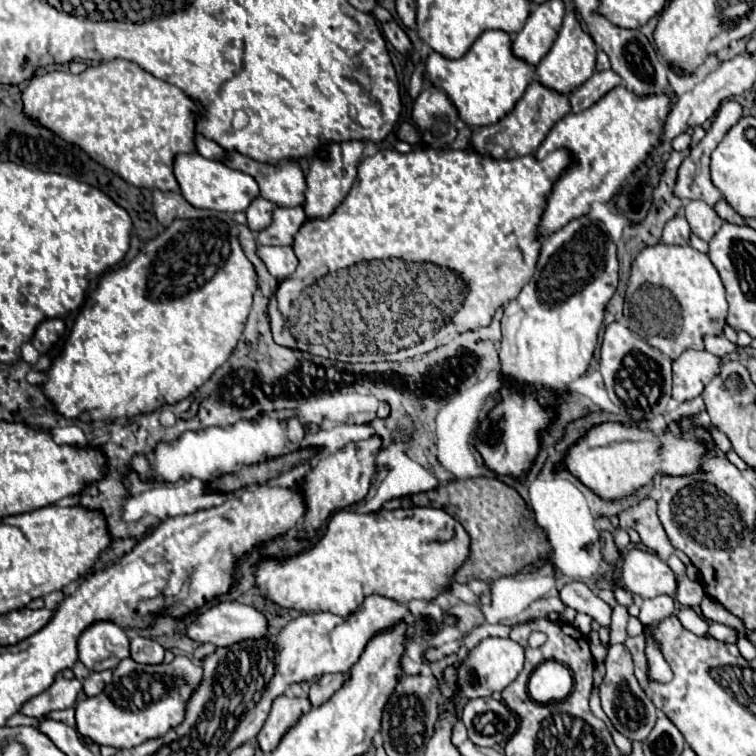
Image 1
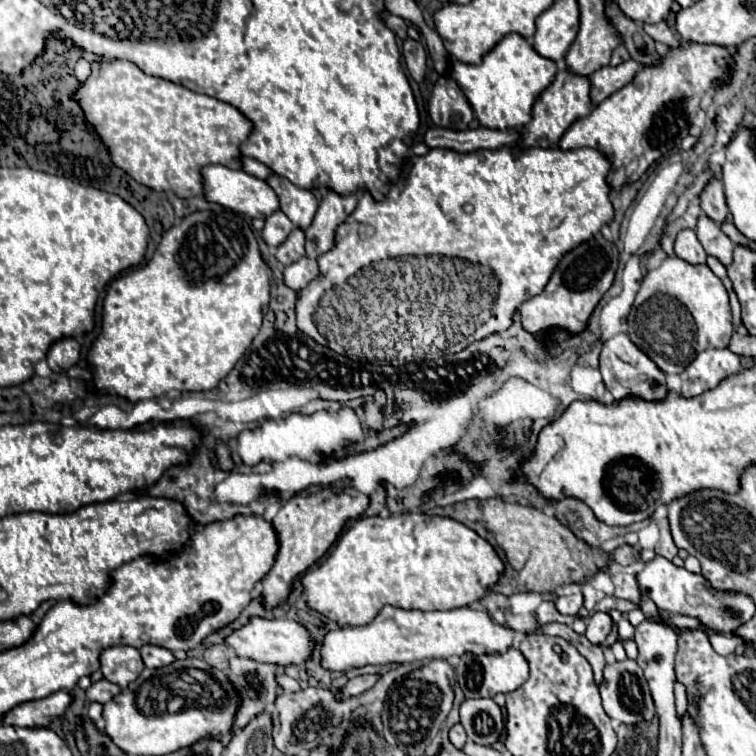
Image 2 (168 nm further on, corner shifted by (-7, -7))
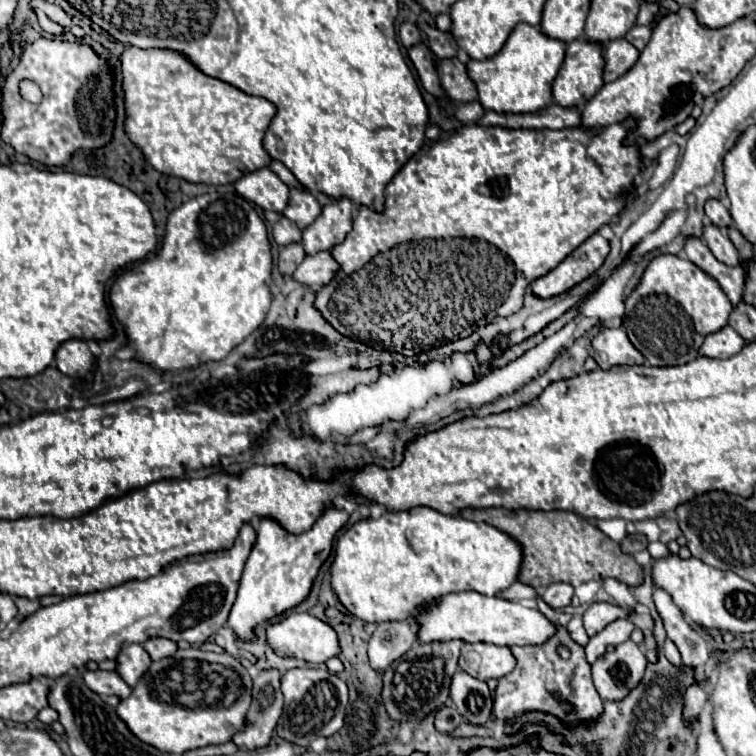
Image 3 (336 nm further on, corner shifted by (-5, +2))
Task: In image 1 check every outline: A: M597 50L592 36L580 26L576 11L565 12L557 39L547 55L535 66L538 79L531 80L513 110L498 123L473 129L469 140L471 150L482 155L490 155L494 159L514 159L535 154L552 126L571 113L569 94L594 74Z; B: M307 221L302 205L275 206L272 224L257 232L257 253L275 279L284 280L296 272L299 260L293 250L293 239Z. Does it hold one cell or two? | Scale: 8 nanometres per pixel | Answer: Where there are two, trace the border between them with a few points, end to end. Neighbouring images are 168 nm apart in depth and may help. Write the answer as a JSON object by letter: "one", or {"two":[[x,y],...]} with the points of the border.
{"A":{"two":[[537,79],[550,89],[568,94]]},"B":{"two":[[258,244],[275,245],[292,246]]}}

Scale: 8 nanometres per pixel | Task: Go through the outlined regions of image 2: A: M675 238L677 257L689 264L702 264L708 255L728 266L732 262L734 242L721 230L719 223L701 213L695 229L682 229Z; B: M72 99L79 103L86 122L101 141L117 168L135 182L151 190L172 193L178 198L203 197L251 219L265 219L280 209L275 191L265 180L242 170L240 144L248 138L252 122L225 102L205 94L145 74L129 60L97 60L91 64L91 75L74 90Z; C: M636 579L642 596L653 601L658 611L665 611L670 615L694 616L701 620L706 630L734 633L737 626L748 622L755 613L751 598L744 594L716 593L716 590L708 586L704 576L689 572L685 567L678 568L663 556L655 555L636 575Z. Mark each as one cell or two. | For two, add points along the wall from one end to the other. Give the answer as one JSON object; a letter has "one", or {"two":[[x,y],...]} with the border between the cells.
{"A":{"two":[[695,229],[696,238],[707,255]]},"B":{"two":[[241,169],[220,163],[206,165],[200,171],[202,196]]},"C":"one"}

